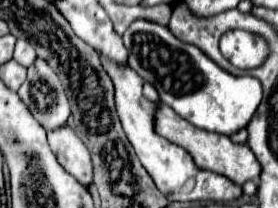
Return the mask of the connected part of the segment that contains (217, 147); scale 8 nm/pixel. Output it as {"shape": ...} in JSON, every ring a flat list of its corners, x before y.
{"shape":[[162,104,160,110,156,112,156,132,160,136,164,136,166,140,182,146,194,158,194,164,202,170,222,174,222,176,230,178,232,182,236,182,240,186,248,180,258,180,260,178,260,172,262,172,260,162,256,160,256,156,252,154,248,144,236,144,226,134,212,134,208,130,200,130,200,128,192,126,188,120,180,118,170,106]]}

